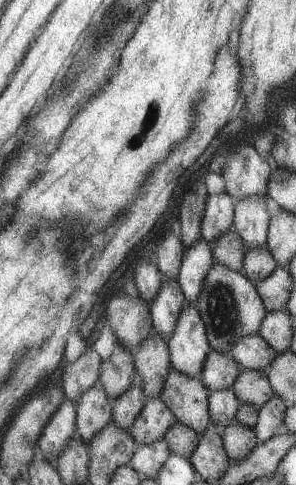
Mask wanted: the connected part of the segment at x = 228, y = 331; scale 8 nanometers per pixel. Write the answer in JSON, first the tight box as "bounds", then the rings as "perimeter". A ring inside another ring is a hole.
{"bounds":[193,263,267,356],"perimeter":[[[216,263],[210,268],[205,286],[202,287],[201,294],[193,305],[200,312],[211,349],[228,356],[236,341],[244,336],[259,335],[267,314],[254,283],[245,274]]]}

